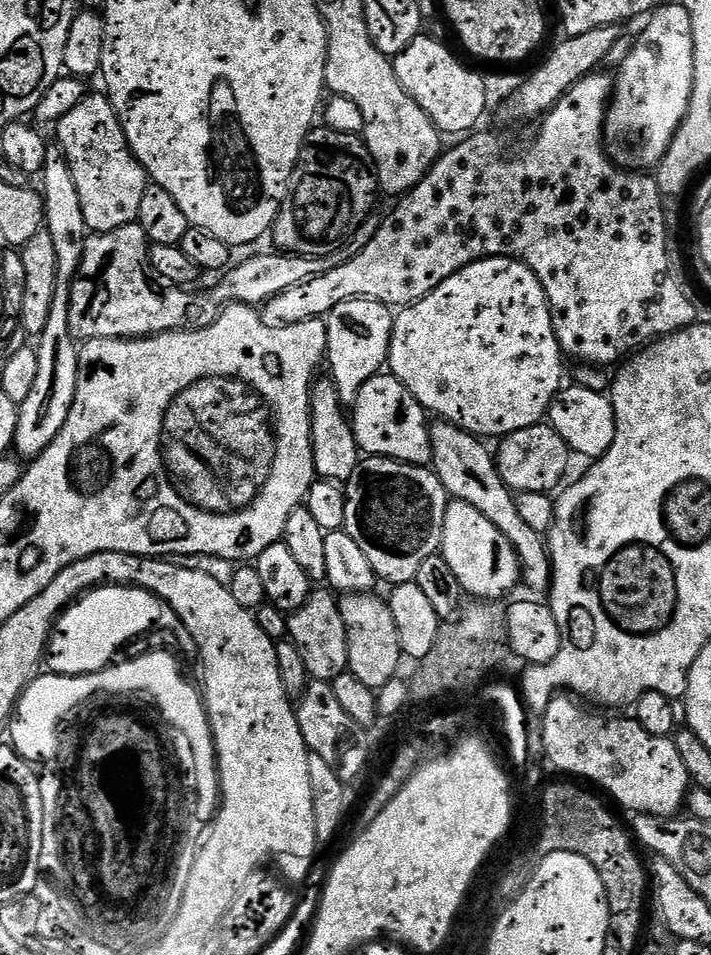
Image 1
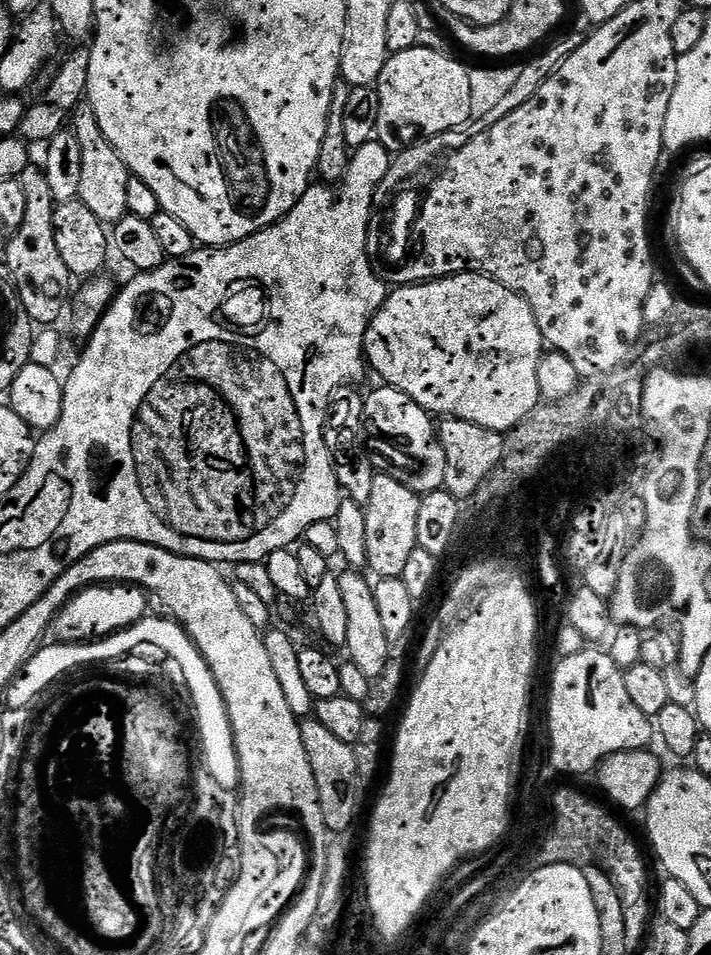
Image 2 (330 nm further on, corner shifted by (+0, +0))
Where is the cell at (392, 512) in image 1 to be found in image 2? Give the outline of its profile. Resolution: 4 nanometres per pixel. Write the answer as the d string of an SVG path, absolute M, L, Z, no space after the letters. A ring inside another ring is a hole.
M378 474L374 478L374 490L370 490L370 502L364 505L366 514L367 567L373 568L377 577L398 576L406 570L406 561L418 546L418 506L421 497L403 479Z

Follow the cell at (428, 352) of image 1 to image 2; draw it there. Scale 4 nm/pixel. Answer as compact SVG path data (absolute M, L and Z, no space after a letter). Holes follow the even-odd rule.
M460 272L456 276L447 276L441 280L428 280L424 284L406 284L389 291L387 302L378 310L378 314L370 322L364 339L364 355L367 363L381 376L383 383L389 388L402 390L418 406L422 406L433 417L451 418L474 422L486 430L507 433L521 424L528 417L530 410L541 403L542 397L538 390L538 362L546 351L542 334L538 330L538 322L534 322L534 314L530 306L517 292L511 292L491 276L482 276L478 272Z

